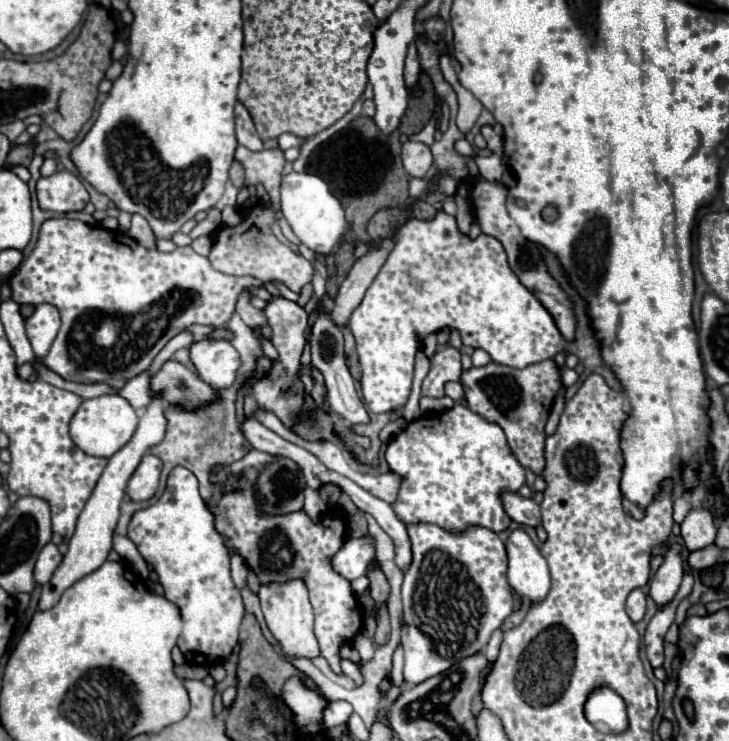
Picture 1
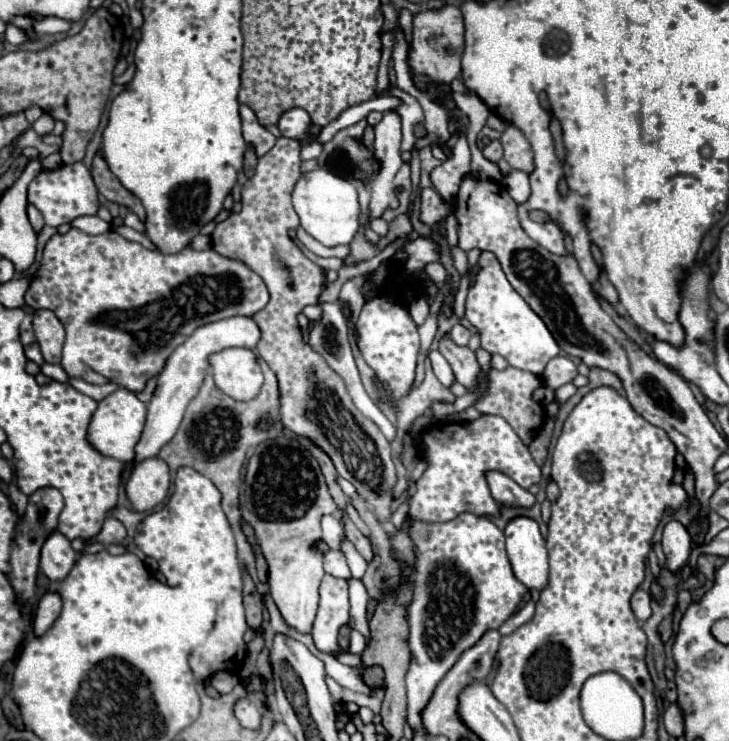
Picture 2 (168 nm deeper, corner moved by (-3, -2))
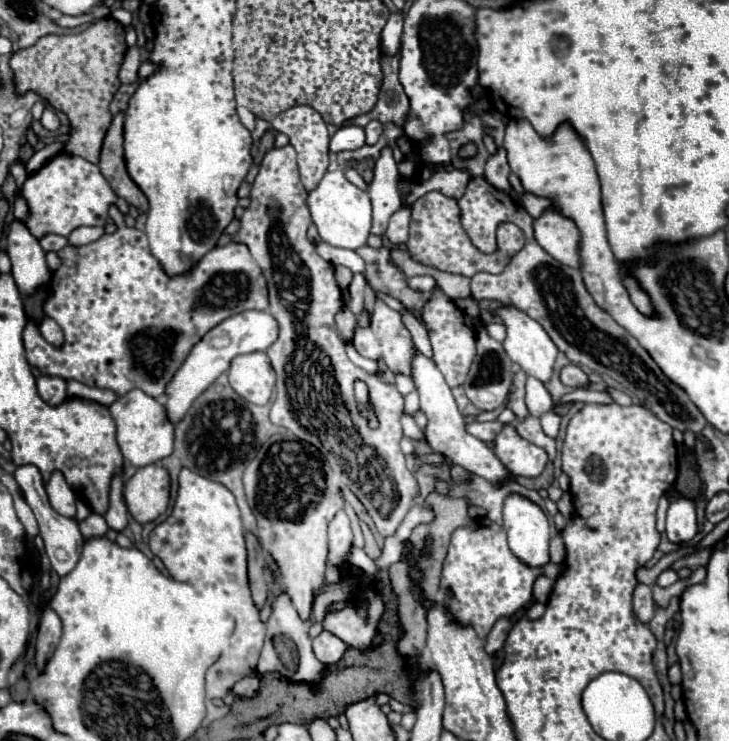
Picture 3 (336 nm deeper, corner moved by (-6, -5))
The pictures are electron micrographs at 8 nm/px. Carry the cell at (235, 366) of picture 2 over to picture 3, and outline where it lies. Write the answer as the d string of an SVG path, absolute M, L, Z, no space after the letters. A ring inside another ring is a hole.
M265 353L237 355L229 367L231 389L255 405L267 405L275 387L275 373Z

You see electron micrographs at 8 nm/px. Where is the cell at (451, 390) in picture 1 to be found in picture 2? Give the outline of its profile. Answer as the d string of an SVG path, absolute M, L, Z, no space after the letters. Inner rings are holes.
M430 350L428 358L430 358L430 362L432 362L432 370L434 370L436 378L438 378L444 386L450 386L450 384L454 382L454 374L452 374L452 368L450 368L450 364L446 362L446 358L444 358L440 352L436 352L436 350Z

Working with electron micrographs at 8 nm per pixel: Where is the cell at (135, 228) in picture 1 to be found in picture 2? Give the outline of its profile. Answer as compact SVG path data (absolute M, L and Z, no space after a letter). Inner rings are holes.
M100 150L96 152L94 162L92 162L92 176L94 176L94 182L96 182L96 186L98 186L98 192L100 192L106 200L116 202L116 204L126 204L132 212L138 214L140 220L146 218L144 208L142 208L142 202L140 202L134 194L130 194L130 192L120 184L120 180L110 172L110 168L108 168L108 164L106 164L106 160L104 160L104 156L102 156Z

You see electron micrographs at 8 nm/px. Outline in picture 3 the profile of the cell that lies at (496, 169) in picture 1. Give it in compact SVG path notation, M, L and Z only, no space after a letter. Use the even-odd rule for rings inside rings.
M369 121L369 125L365 127L365 135L367 135L367 143L369 145L373 145L373 143L377 143L377 139L379 139L379 135L383 133L383 123L381 121Z

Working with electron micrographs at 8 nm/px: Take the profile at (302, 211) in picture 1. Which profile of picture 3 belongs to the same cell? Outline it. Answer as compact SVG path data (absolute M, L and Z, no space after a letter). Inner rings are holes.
M341 169L327 171L319 185L309 191L307 195L307 207L311 213L311 221L319 231L319 237L333 245L343 249L357 249L367 243L369 229L371 229L371 201L367 191L361 191L353 183L347 181L345 173Z

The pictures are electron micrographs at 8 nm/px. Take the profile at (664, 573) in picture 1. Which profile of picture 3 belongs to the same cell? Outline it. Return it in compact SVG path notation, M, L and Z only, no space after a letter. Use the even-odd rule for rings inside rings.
M677 493L671 499L669 511L667 511L667 537L671 543L689 543L697 535L697 515L695 515L695 503L679 497Z

